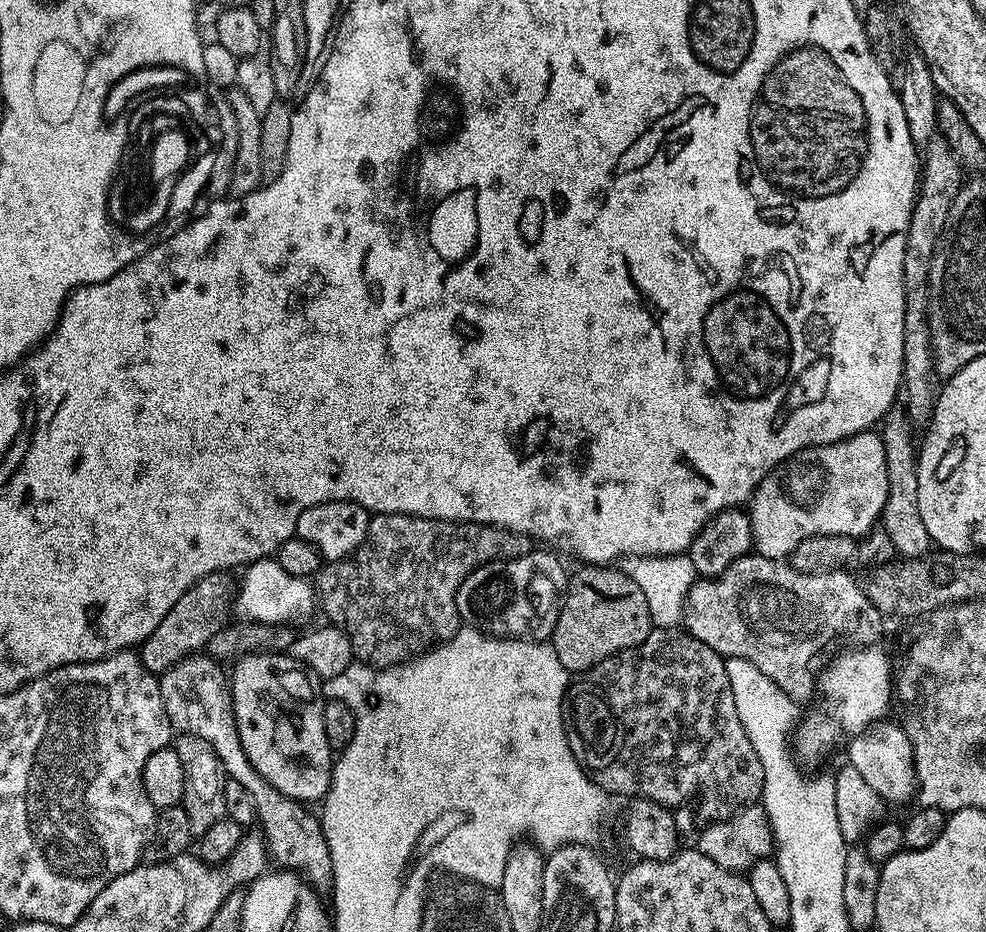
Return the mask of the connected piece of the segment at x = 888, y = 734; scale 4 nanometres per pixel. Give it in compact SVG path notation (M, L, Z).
M888 718L877 720L875 724L869 725L864 731L851 737L846 744L846 749L848 748L847 763L854 770L858 770L858 774L862 774L862 779L872 787L874 794L880 796L881 801L900 802L908 799L911 801L916 788L912 743L899 723L892 721L891 724L890 721L891 719Z

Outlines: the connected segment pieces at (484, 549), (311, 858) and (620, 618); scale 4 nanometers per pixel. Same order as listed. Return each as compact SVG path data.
M376 514L369 519L368 533L363 542L346 558L325 563L314 577L314 591L318 597L318 608L322 613L329 616L331 623L335 627L343 628L352 643L352 655L359 663L371 664L374 668L393 668L395 664L404 664L408 660L413 660L416 656L421 656L430 648L435 648L437 644L443 644L450 639L455 632L459 632L462 621L458 614L456 605L456 595L458 586L462 586L464 579L470 575L475 568L482 567L483 564L492 564L495 560L513 560L519 556L525 556L534 551L534 541L532 537L521 532L511 532L505 528L496 528L493 524L462 524L455 520L431 520L421 516L407 516L406 514Z
M193 654L185 660L179 660L173 668L167 668L159 677L162 702L173 729L177 733L210 742L222 762L225 777L241 783L246 794L254 798L256 820L268 845L269 857L275 863L277 860L281 869L303 876L313 888L327 889L332 883L332 863L330 846L326 846L320 821L304 809L307 807L301 801L291 800L286 794L274 790L274 786L270 786L270 782L266 782L258 770L254 770L250 758L246 758L246 750L242 750L238 734L236 715L232 713L230 676L220 668L223 668L221 661L213 660L207 654Z
M580 566L569 575L550 643L570 674L585 672L598 662L641 644L653 630L642 590L616 566Z

